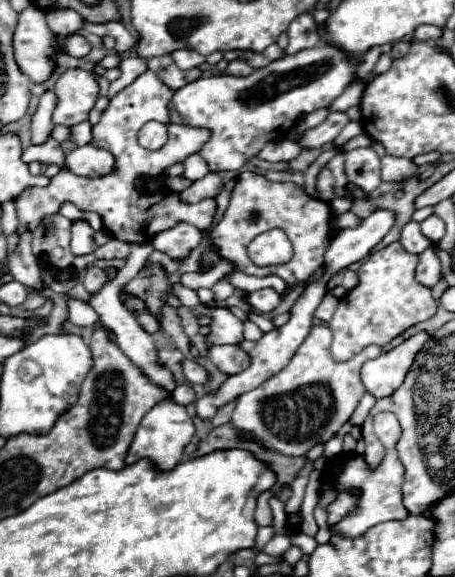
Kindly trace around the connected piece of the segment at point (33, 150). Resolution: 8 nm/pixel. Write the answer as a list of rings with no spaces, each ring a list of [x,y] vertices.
[[[45,141],[41,145],[31,145],[23,151],[25,163],[41,161],[41,163],[57,163],[59,167],[63,167],[63,157],[65,157],[65,153],[59,149],[57,141]]]

